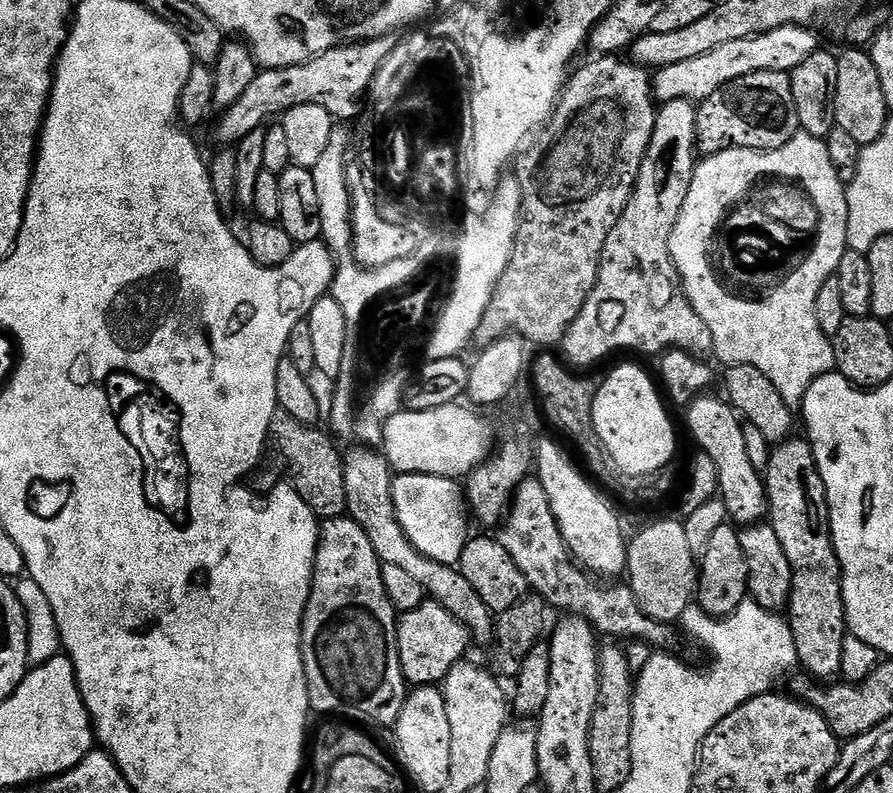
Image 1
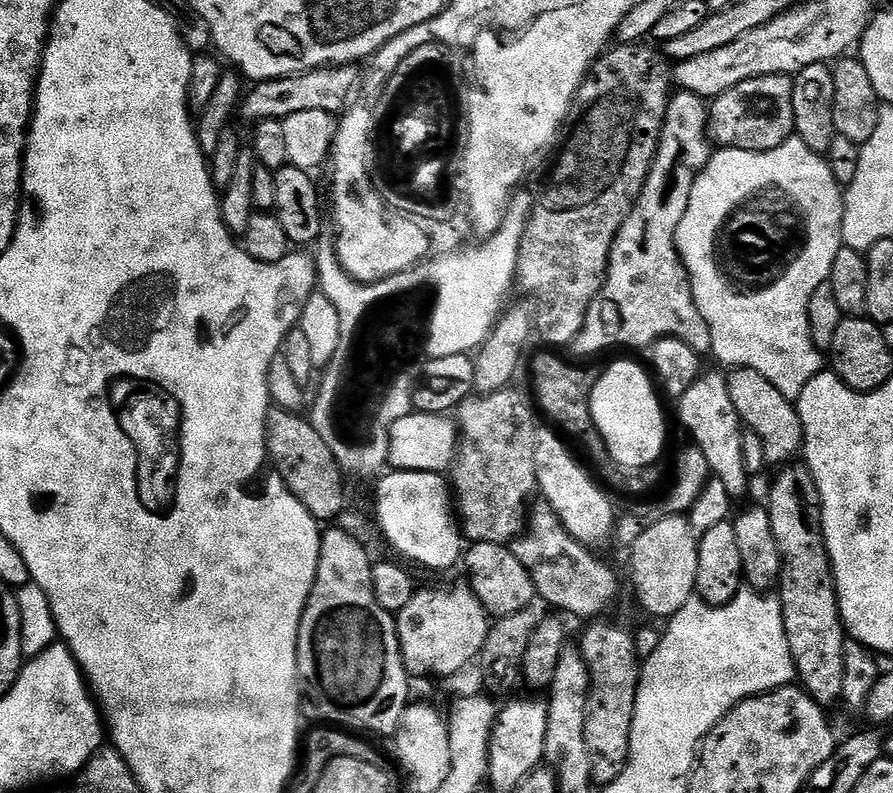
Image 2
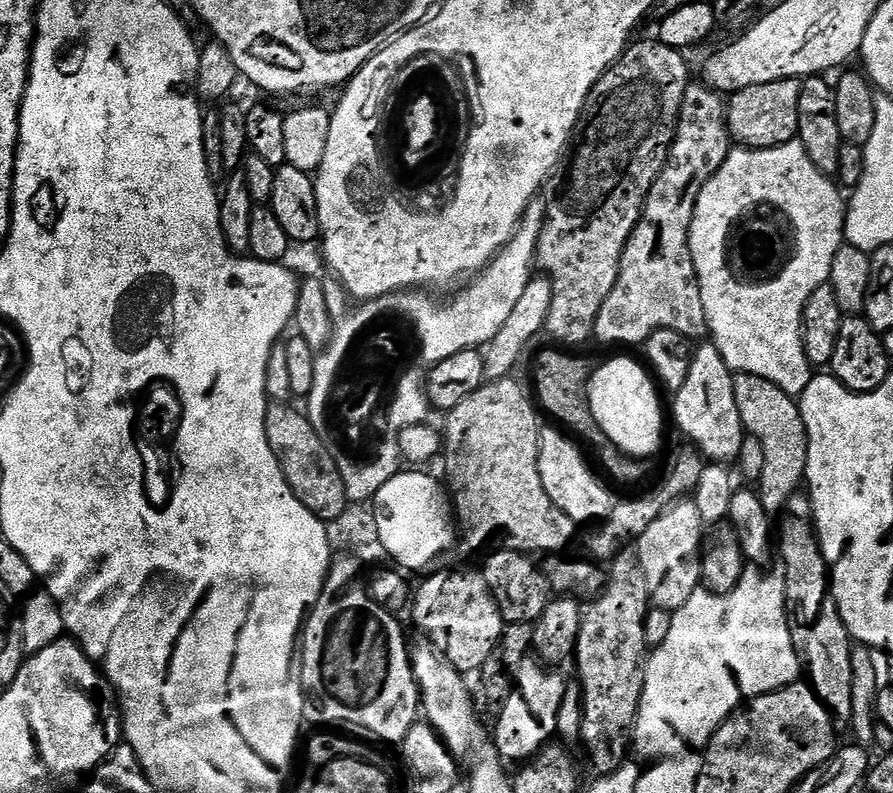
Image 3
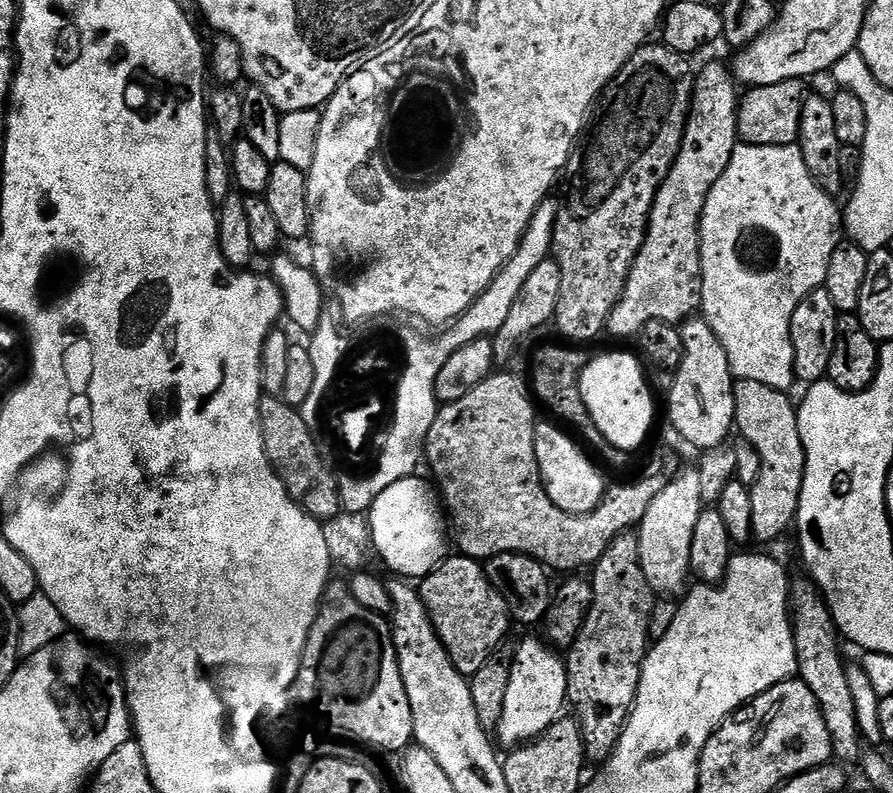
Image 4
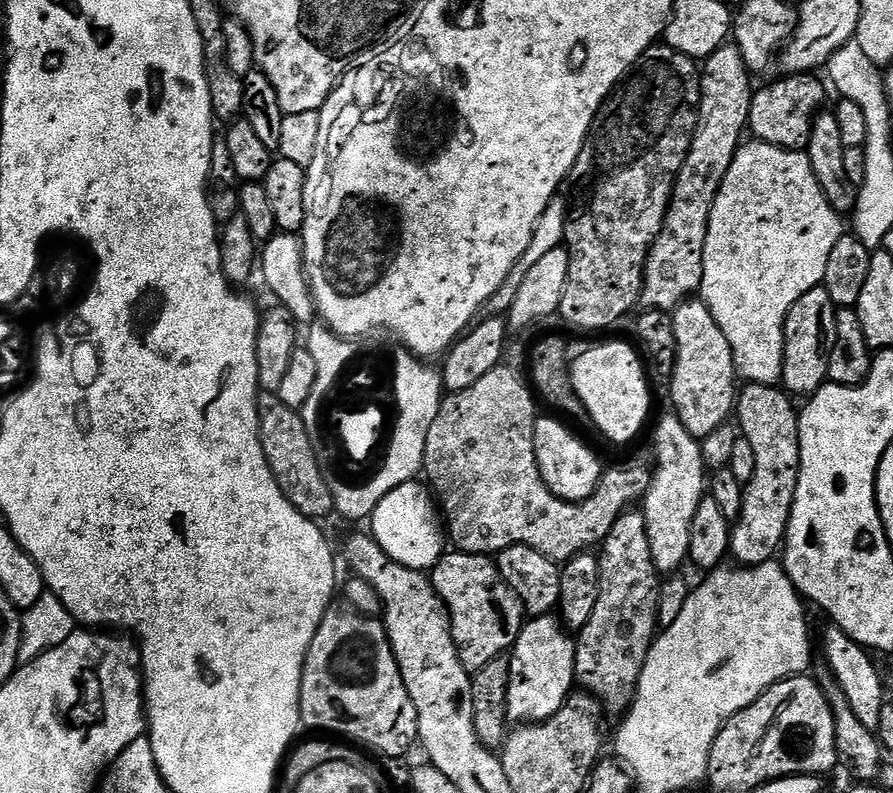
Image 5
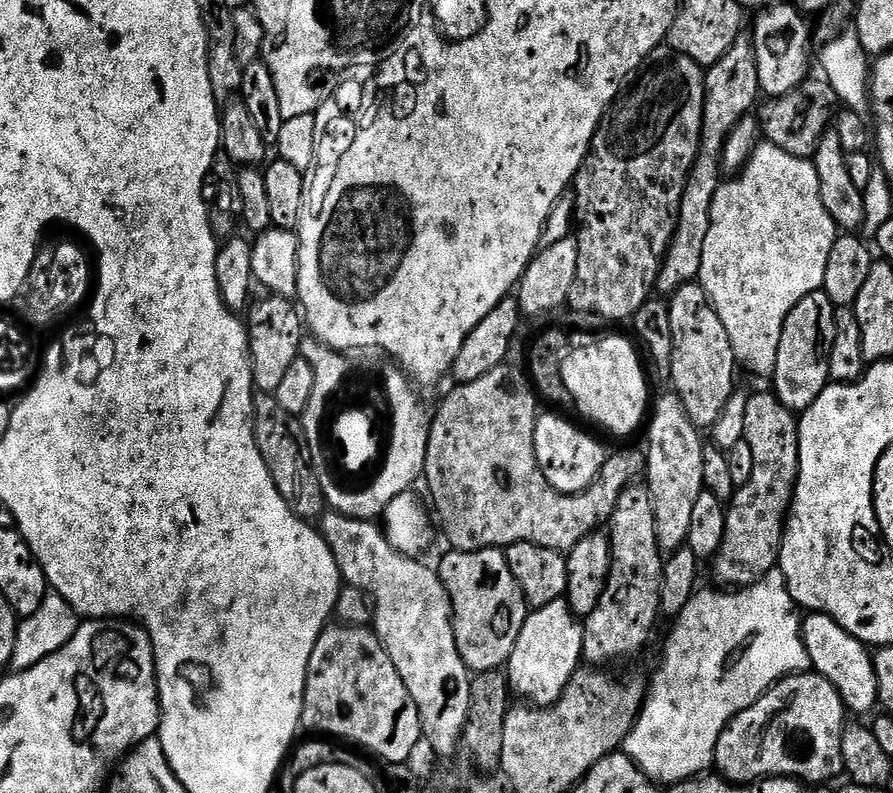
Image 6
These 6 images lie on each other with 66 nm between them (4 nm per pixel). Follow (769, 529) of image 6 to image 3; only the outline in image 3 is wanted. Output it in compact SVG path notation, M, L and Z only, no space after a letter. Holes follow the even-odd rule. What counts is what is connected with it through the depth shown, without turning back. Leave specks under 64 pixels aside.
M738 372L733 375L732 381L745 433L762 442L762 451L766 457L758 481L760 501L769 514L783 513L787 509L788 500L799 491L798 484L805 483L808 471L808 435L799 403L774 382L754 374Z

